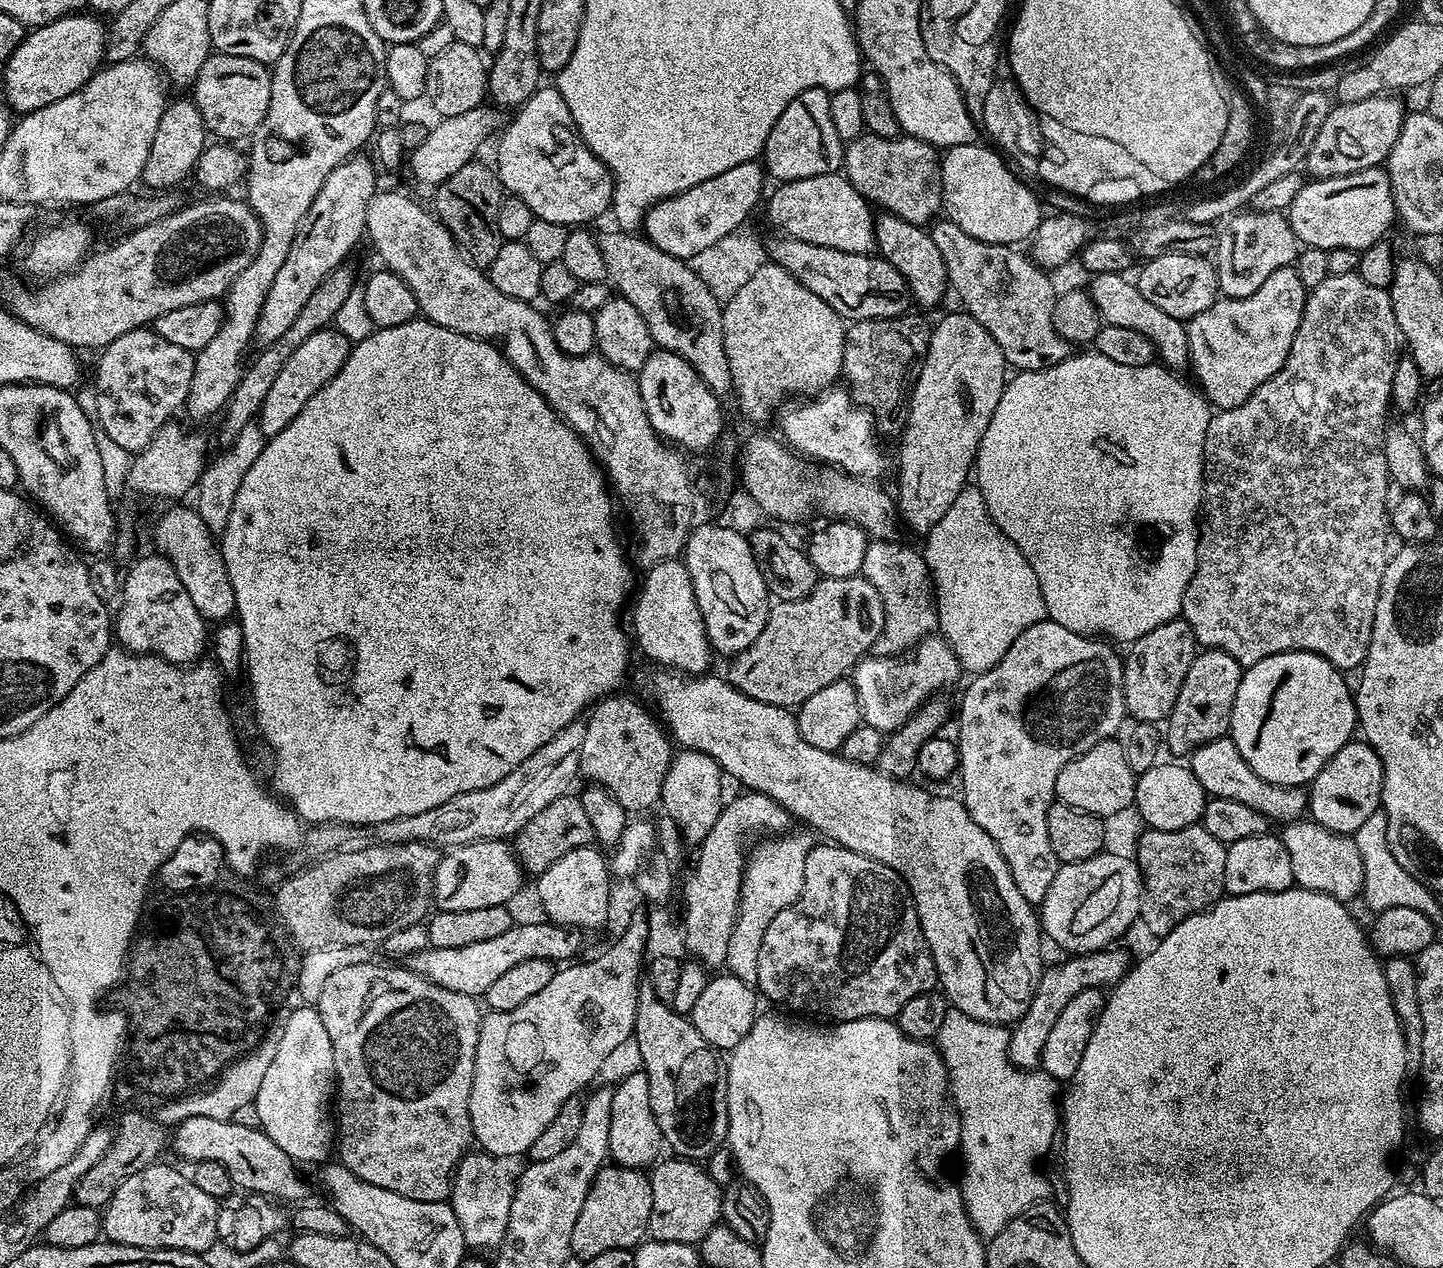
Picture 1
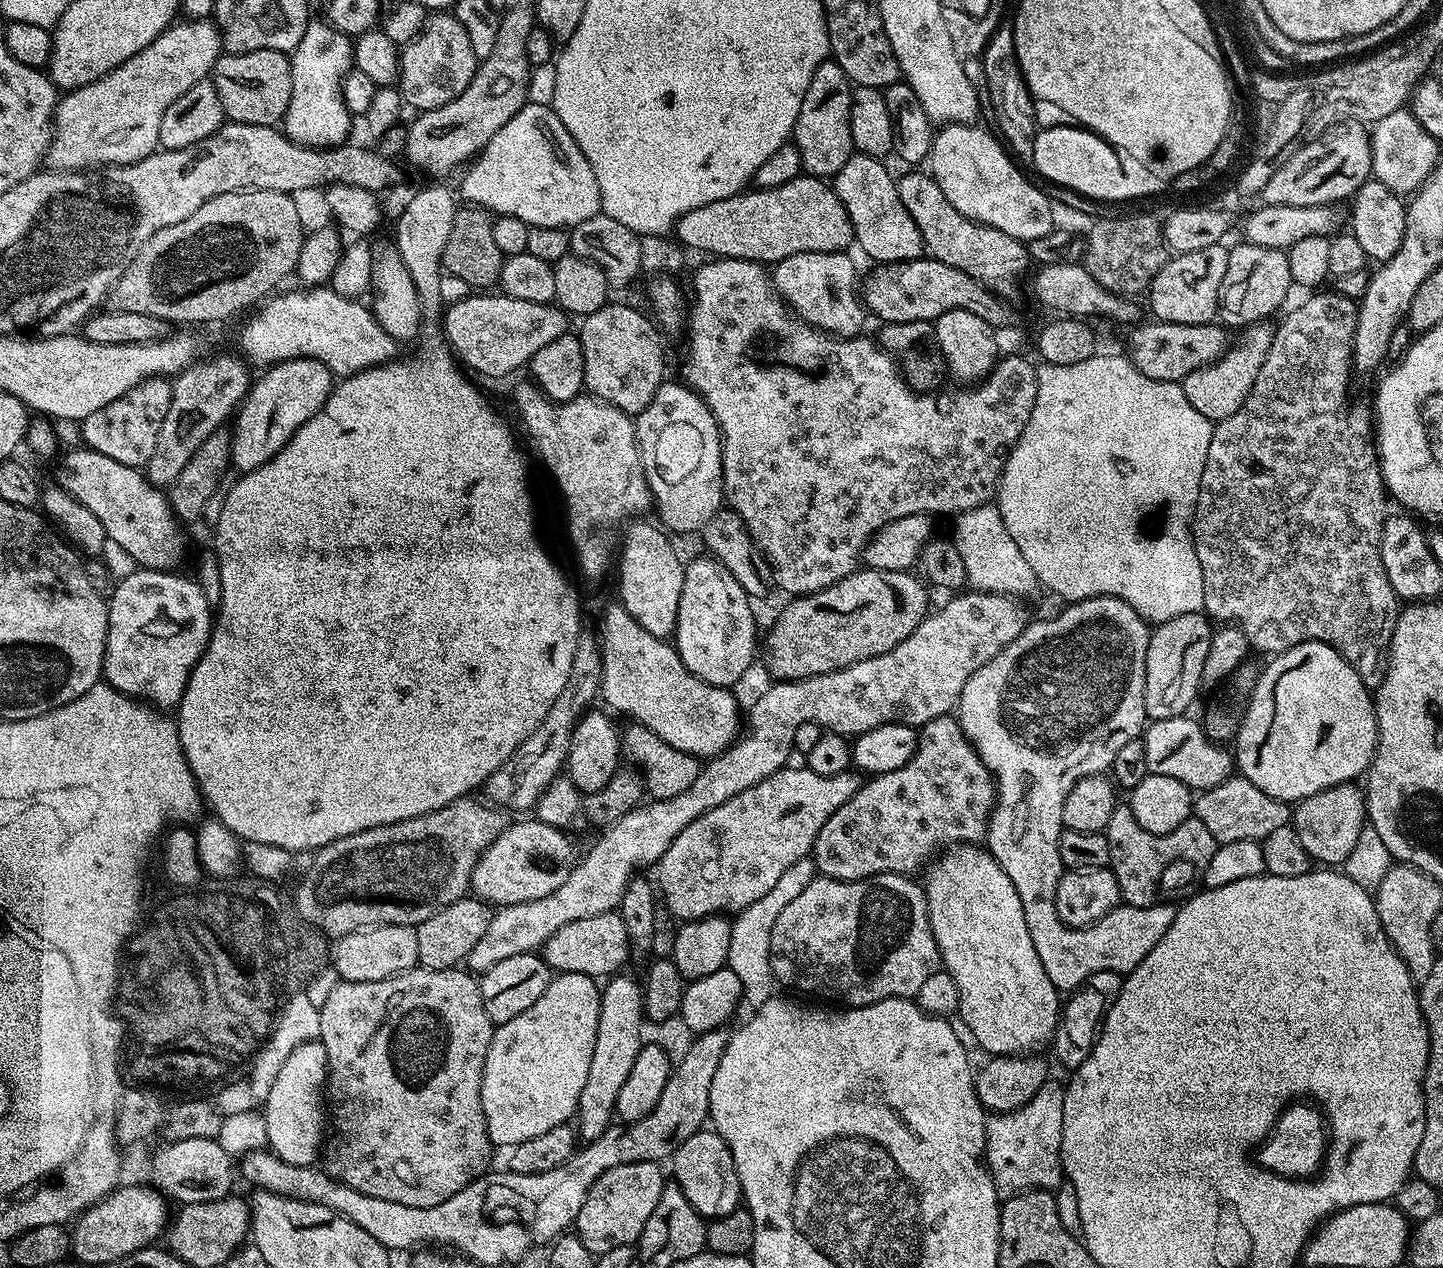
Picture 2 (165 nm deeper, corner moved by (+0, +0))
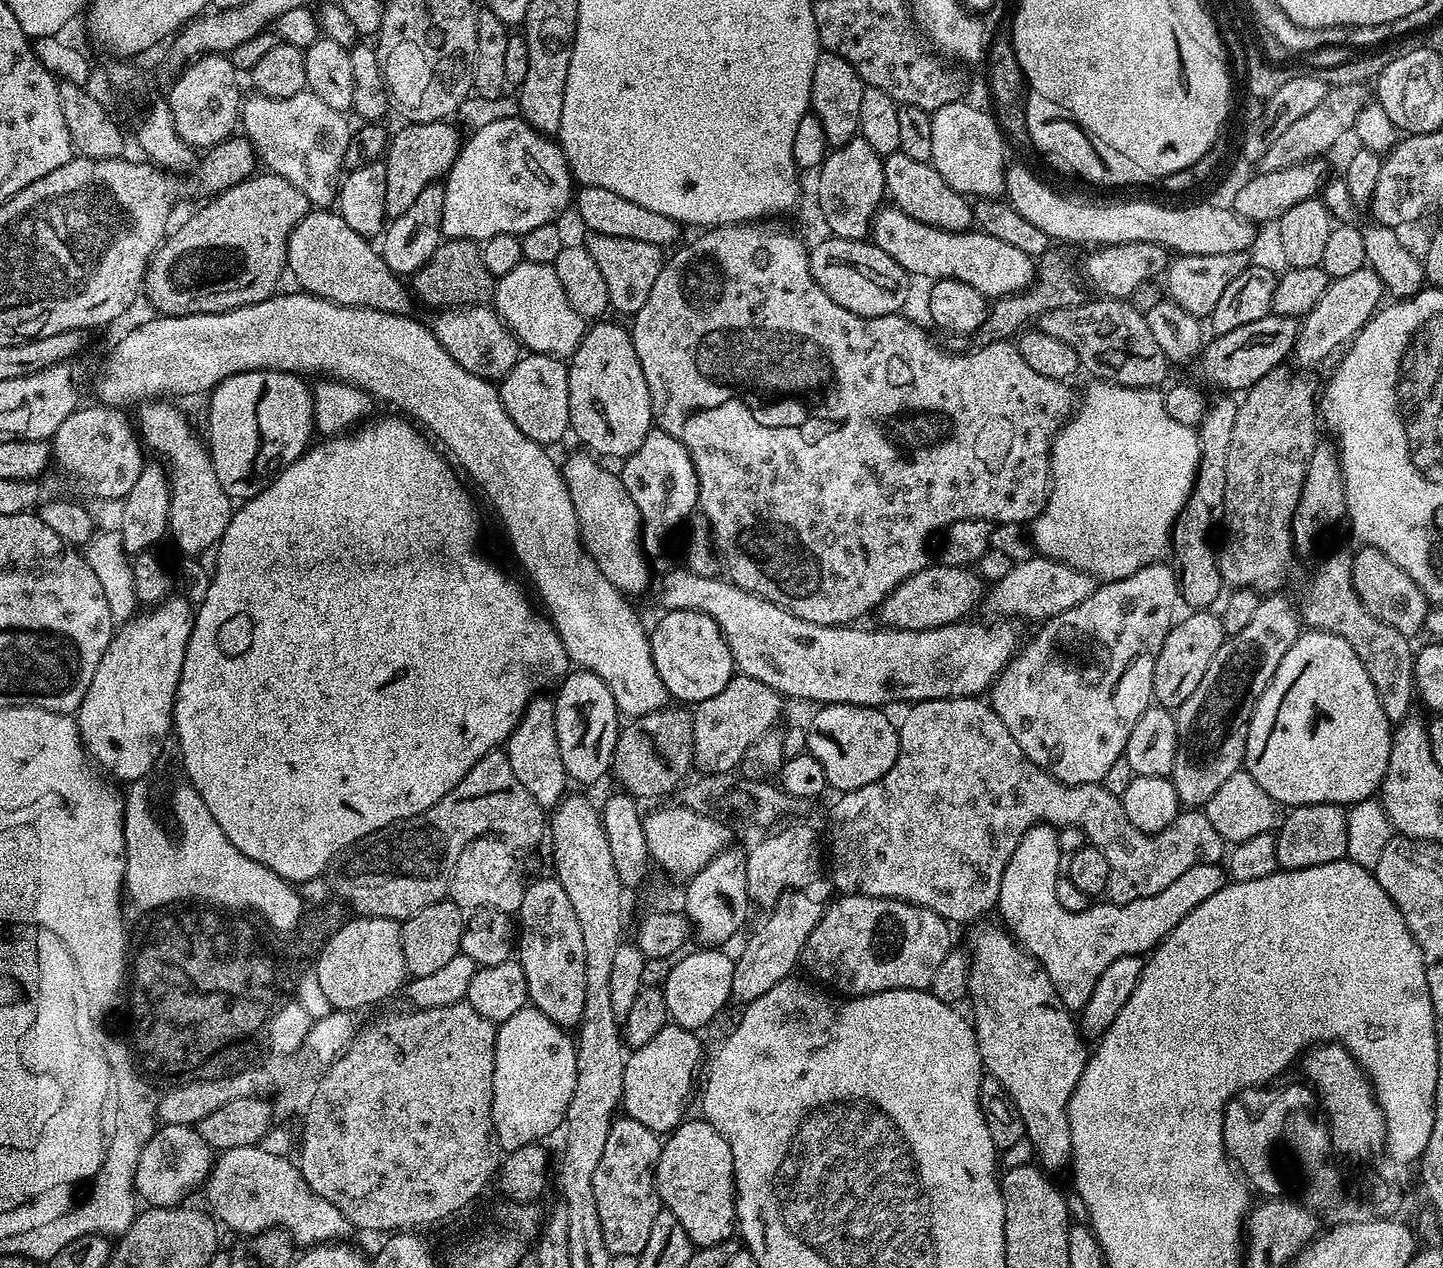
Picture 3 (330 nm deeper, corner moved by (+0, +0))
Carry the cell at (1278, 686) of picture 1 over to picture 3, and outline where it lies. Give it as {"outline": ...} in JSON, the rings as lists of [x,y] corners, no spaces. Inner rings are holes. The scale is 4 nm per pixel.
{"outline":[[[1304,630],[1294,642],[1294,646],[1290,646],[1290,650],[1286,650],[1286,658],[1282,658],[1282,662],[1278,662],[1278,670],[1274,674],[1270,686],[1266,686],[1262,698],[1258,698],[1258,706],[1250,718],[1243,767],[1254,778],[1254,782],[1258,782],[1258,786],[1262,786],[1262,790],[1266,790],[1266,794],[1270,794],[1270,798],[1274,798],[1282,806],[1302,804],[1351,806],[1363,800],[1371,800],[1379,793],[1380,786],[1384,783],[1386,766],[1390,762],[1393,731],[1393,721],[1386,718],[1386,714],[1382,710],[1382,702],[1378,702],[1378,690],[1374,690],[1374,682],[1370,682],[1370,674],[1366,674],[1366,666],[1362,666],[1358,654],[1354,654],[1353,648],[1350,647],[1350,642],[1346,642],[1346,638],[1338,638],[1333,632]]]}

